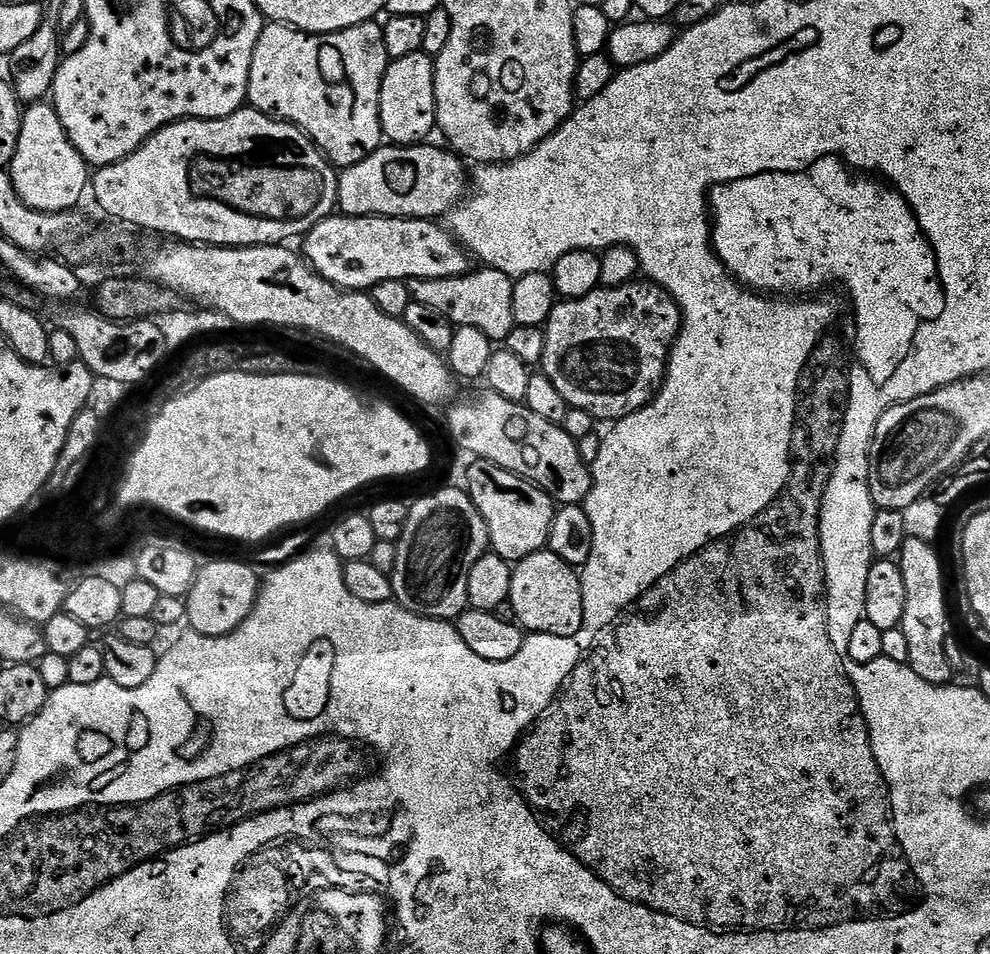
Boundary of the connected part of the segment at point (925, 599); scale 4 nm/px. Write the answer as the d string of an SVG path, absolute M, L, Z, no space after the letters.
M907 539L900 548L898 563L906 581L906 614L900 627L910 645L907 667L931 684L950 684L954 680L952 663L946 658L948 632L948 596L944 593L944 564L936 553L937 545L926 540Z

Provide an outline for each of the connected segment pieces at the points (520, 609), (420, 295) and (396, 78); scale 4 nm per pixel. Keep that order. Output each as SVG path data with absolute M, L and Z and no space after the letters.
M550 551L535 552L526 558L515 561L512 569L511 602L516 611L517 621L529 633L550 634L551 636L573 636L578 634L584 617L584 586L582 576L575 568L571 568L558 554Z
M487 266L469 270L462 276L438 278L437 280L408 280L408 289L413 300L422 306L431 306L438 314L446 314L454 326L474 326L482 330L493 342L507 341L510 330L517 325L514 318L513 277Z
M422 50L389 63L380 91L380 121L385 141L396 146L415 146L429 139L428 135L436 128L435 77L433 57Z

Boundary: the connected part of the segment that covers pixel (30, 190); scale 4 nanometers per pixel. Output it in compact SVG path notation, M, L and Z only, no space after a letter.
M48 102L29 104L23 109L22 134L10 165L12 185L26 206L39 212L73 211L90 188L90 166L70 142L56 109Z

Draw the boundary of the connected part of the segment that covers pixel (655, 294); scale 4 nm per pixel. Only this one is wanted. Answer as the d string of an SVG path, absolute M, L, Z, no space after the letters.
M633 282L617 288L603 286L577 300L561 299L547 325L542 374L554 382L558 394L574 408L586 410L593 421L615 422L645 408L666 379L668 355L680 332L680 308L665 288L651 282Z

